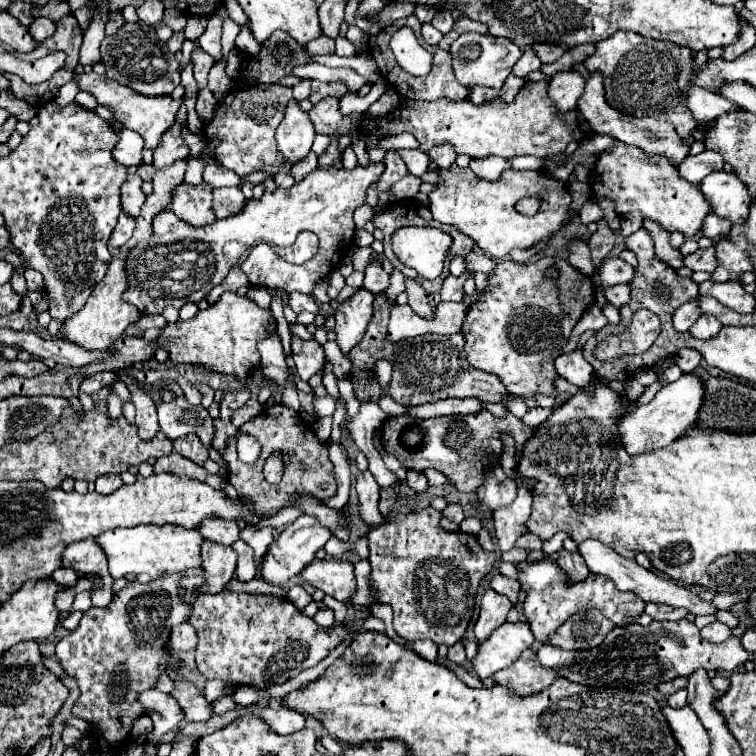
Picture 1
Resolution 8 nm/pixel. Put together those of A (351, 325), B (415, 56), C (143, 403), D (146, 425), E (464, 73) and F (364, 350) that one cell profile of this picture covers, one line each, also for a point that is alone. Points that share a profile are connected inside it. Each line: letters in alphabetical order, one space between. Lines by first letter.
A
B
C D
E
F

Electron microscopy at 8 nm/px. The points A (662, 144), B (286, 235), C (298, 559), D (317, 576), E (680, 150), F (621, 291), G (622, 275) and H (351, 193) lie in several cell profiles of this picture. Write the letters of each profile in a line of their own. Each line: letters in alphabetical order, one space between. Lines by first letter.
A E
B H
C
D
F
G

